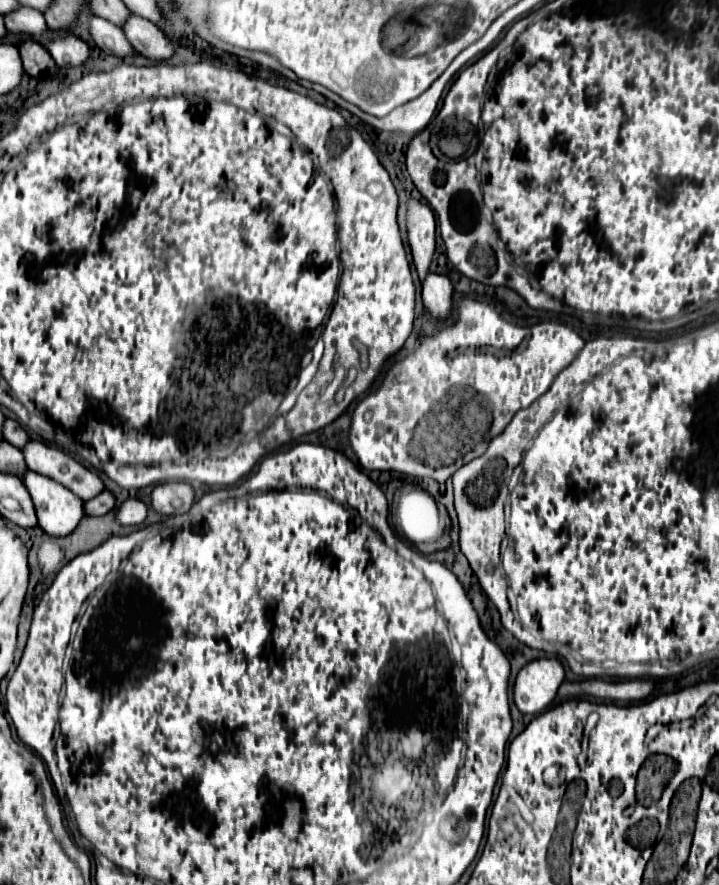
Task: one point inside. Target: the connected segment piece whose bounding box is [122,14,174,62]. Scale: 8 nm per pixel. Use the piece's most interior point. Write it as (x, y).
(148, 41)

